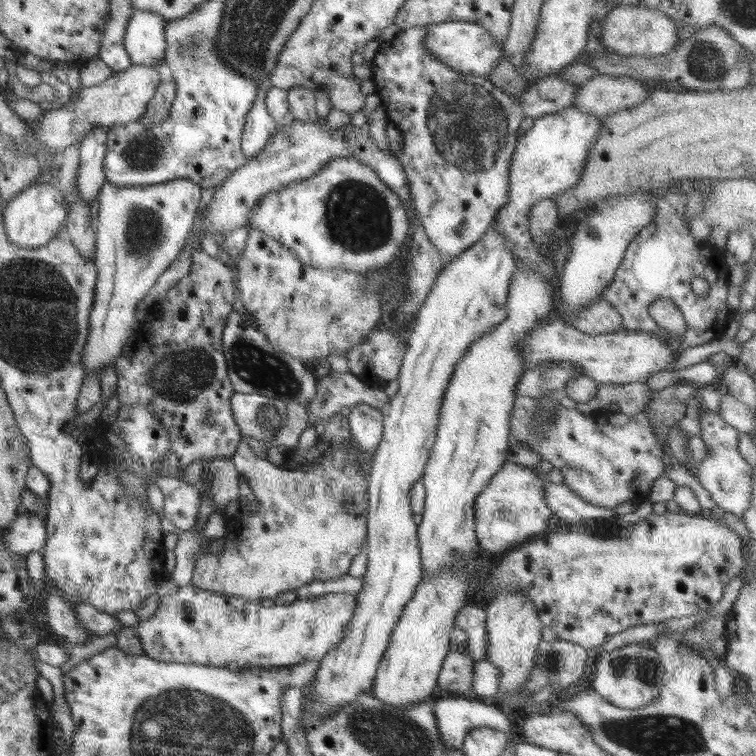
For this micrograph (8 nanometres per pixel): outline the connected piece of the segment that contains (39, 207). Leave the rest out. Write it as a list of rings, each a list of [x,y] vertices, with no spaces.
[[[53,182],[26,187],[7,204],[3,212],[3,230],[8,242],[22,248],[38,248],[48,244],[56,231],[64,228],[68,209],[65,208],[64,195]]]

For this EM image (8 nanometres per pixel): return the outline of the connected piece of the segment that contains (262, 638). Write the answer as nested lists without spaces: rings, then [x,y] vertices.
[[[184,585],[174,594],[160,597],[158,608],[147,620],[139,620],[135,633],[143,646],[143,654],[162,662],[196,663],[212,666],[229,664],[252,664],[264,668],[287,667],[298,664],[301,660],[320,660],[332,650],[345,635],[345,628],[352,618],[356,597],[347,593],[324,593],[314,599],[297,599],[290,604],[261,606],[247,600],[210,592]]]

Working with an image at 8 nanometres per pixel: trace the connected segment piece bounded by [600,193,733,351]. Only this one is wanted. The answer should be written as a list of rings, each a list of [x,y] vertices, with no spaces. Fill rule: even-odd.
[[[668,193],[653,202],[655,213],[652,220],[637,232],[616,269],[612,284],[600,294],[605,302],[618,310],[625,331],[652,333],[666,341],[672,341],[672,335],[655,324],[648,309],[658,300],[672,299],[686,324],[684,337],[678,338],[680,341],[674,337],[674,346],[680,351],[729,336],[733,328],[733,313],[727,306],[729,266],[715,257],[714,250],[700,248],[699,242],[690,234],[688,220],[683,218],[688,198],[689,194]],[[694,278],[704,278],[708,282],[710,290],[706,296],[700,298],[693,293]]]

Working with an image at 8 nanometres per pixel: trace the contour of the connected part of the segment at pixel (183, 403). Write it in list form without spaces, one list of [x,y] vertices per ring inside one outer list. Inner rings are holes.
[[[196,250],[192,253],[190,273],[178,280],[162,300],[162,322],[166,326],[156,328],[156,332],[150,330],[150,340],[146,340],[150,344],[148,352],[152,350],[152,356],[144,352],[144,360],[150,358],[154,362],[140,362],[138,358],[134,360],[132,355],[120,357],[115,362],[114,370],[118,378],[116,393],[120,404],[147,406],[154,414],[160,416],[160,423],[168,433],[169,449],[157,464],[159,476],[177,476],[188,464],[201,458],[232,457],[242,440],[242,434],[232,414],[230,397],[235,390],[227,375],[222,346],[224,325],[228,315],[237,307],[235,271],[216,257]]]

